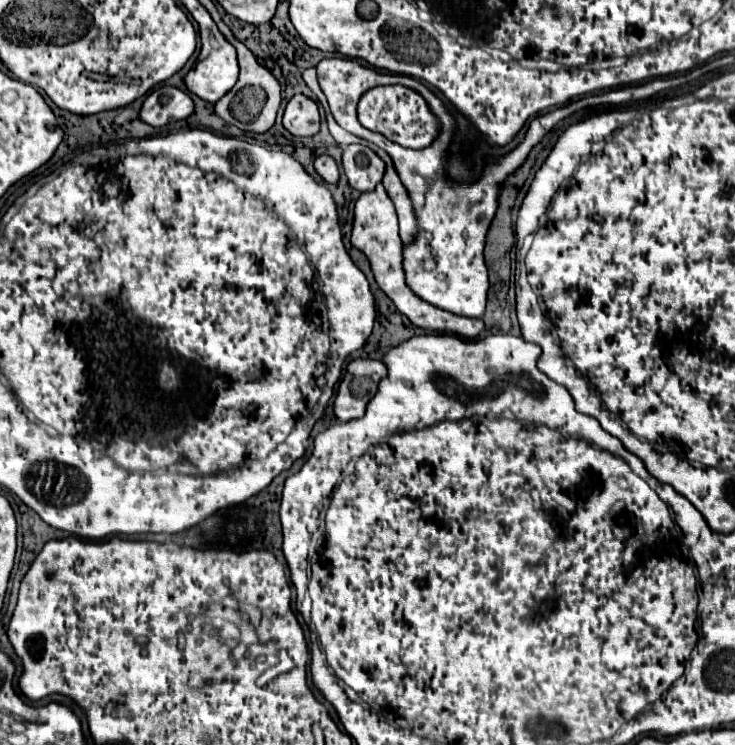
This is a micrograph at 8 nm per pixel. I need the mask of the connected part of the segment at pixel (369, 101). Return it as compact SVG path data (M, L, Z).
M376 86L364 94L358 102L360 124L384 134L388 140L398 142L406 148L426 148L440 134L440 120L430 110L428 102L412 88L406 86Z

